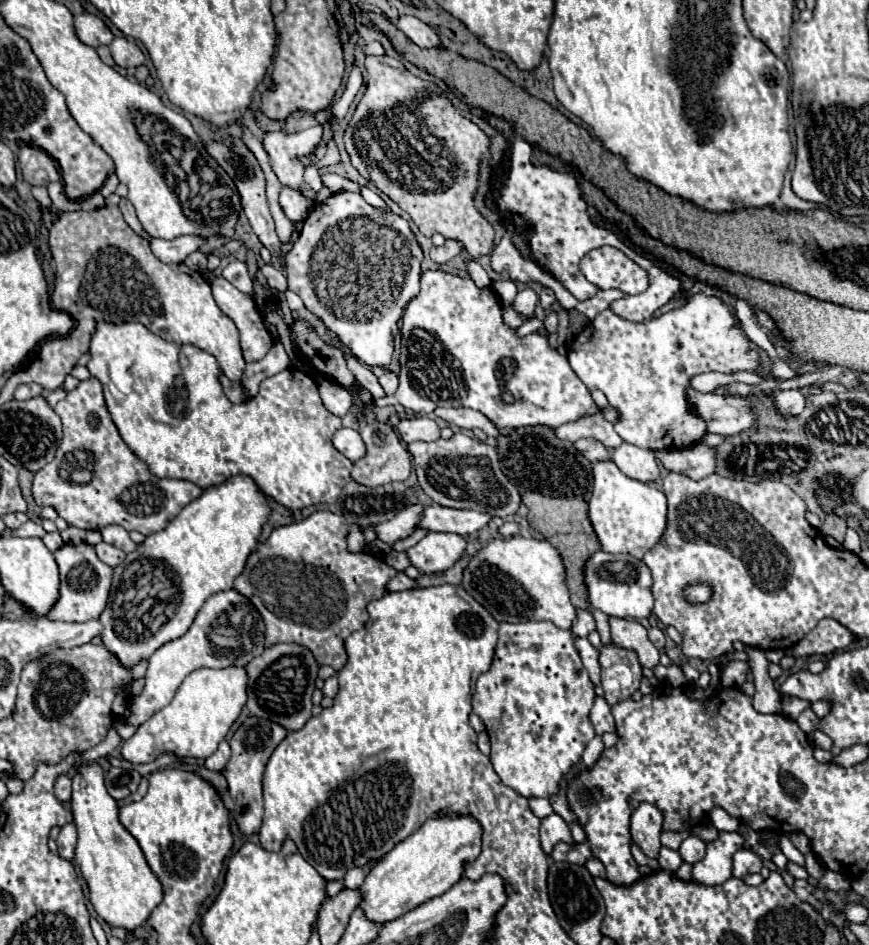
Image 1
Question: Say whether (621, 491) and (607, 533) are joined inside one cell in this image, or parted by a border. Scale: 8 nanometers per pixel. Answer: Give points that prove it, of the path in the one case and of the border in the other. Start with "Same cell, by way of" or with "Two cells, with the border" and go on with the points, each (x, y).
Same cell, by way of (613, 506)

